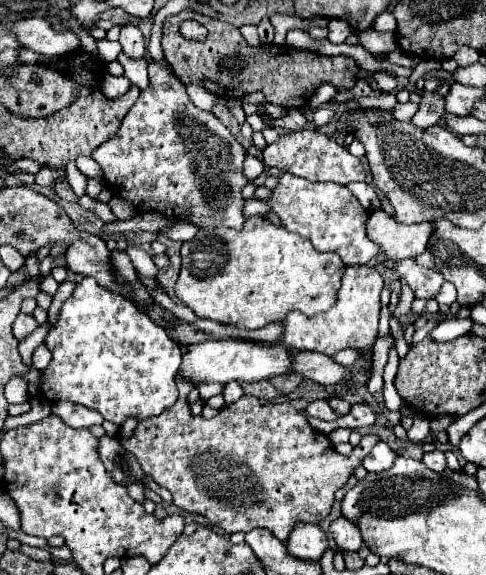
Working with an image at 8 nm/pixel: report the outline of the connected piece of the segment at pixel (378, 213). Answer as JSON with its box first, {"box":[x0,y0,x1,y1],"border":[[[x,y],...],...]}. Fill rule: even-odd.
{"box":[366,210,434,268],"border":[[[372,210],[366,228],[370,232],[370,238],[382,248],[380,258],[368,262],[367,266],[370,268],[385,260],[402,260],[422,254],[430,242],[430,236],[434,234],[432,222],[420,222],[408,226],[396,222],[384,210]]]}

